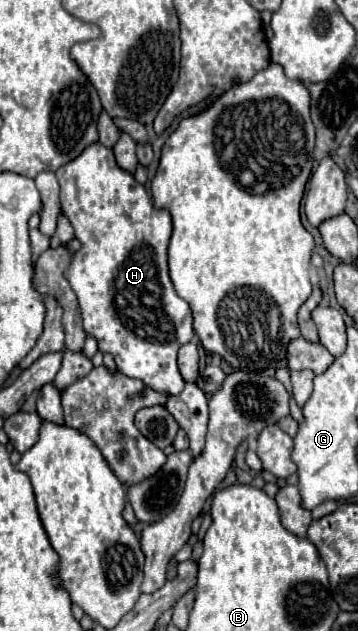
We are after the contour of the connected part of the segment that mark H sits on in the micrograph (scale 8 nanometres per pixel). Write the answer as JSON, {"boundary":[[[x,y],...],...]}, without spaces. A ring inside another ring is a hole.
{"boundary":[[[99,141],[83,149],[83,153],[75,157],[75,161],[59,167],[55,175],[61,185],[61,207],[75,227],[75,239],[83,243],[83,247],[75,253],[65,277],[77,293],[85,331],[97,339],[103,353],[111,353],[115,357],[115,365],[123,375],[141,379],[143,383],[167,395],[179,395],[185,381],[177,369],[177,351],[183,343],[195,337],[195,329],[189,303],[175,293],[169,279],[169,211],[157,209],[145,187],[135,181],[133,173],[121,169],[115,161],[113,151]]]}

